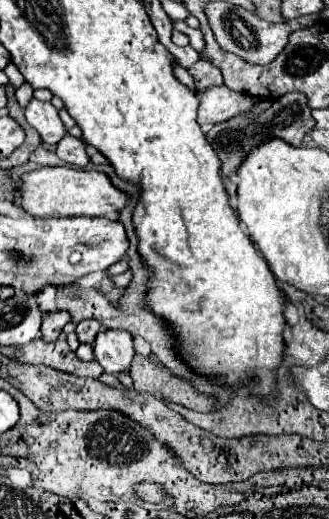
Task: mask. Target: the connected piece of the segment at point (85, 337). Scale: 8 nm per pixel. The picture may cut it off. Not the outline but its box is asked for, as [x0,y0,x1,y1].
[76,319,100,343]

